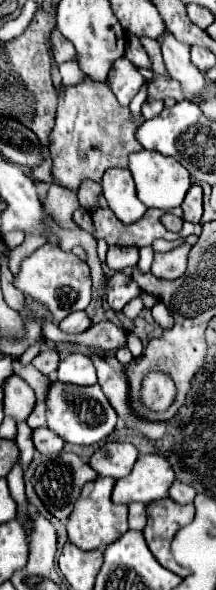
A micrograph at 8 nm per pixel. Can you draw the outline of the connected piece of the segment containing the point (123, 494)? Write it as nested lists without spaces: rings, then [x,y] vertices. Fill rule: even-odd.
[[[140,455],[132,473],[118,479],[112,491],[114,503],[130,505],[140,501],[144,505],[168,497],[174,481],[174,471],[160,455]]]

